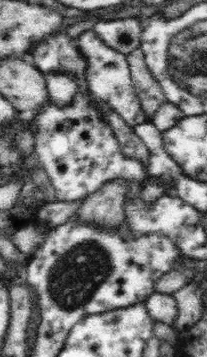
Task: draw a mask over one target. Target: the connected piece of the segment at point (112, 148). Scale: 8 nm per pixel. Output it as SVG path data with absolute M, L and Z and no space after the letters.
M76 92L70 106L59 108L50 102L40 113L31 115L36 123L35 153L45 169L54 197L58 201L76 202L96 193L106 182L123 178L129 182L144 180L146 168L138 158L128 158L112 128L100 117L99 106L84 92Z

